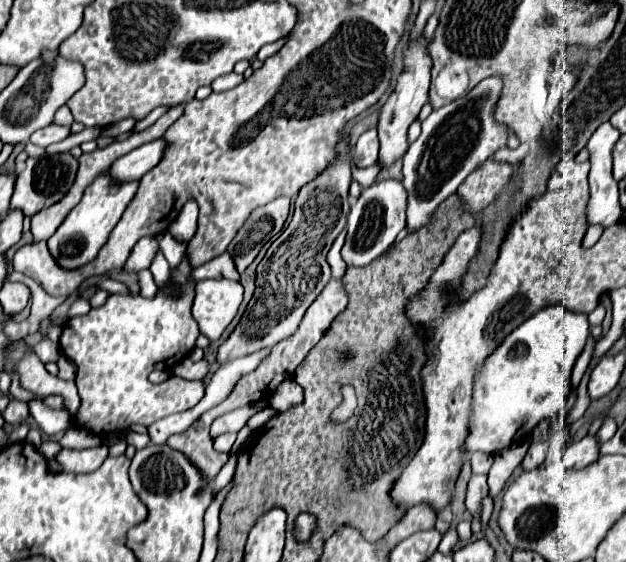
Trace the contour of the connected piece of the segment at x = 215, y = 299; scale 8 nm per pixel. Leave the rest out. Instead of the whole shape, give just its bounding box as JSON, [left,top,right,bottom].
[193,280,243,342]

